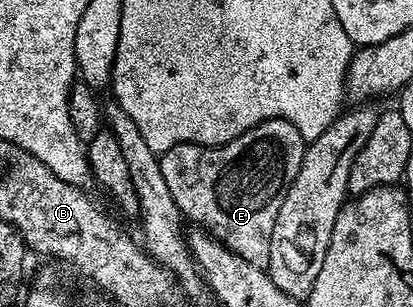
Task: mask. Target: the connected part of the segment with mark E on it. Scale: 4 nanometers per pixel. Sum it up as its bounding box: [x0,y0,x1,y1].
[159,120,305,268]

